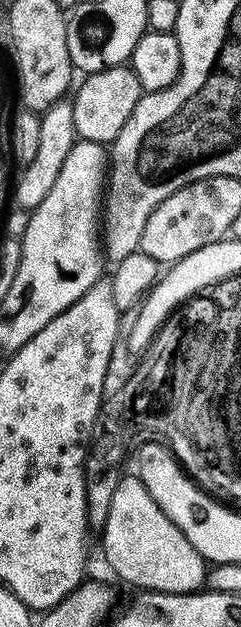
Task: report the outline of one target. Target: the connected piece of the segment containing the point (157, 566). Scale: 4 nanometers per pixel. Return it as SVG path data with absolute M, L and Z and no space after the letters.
M136 474L122 475L103 529L105 560L121 580L146 592L188 594L198 591L207 580L207 561L187 542L183 530L163 514L147 486Z

